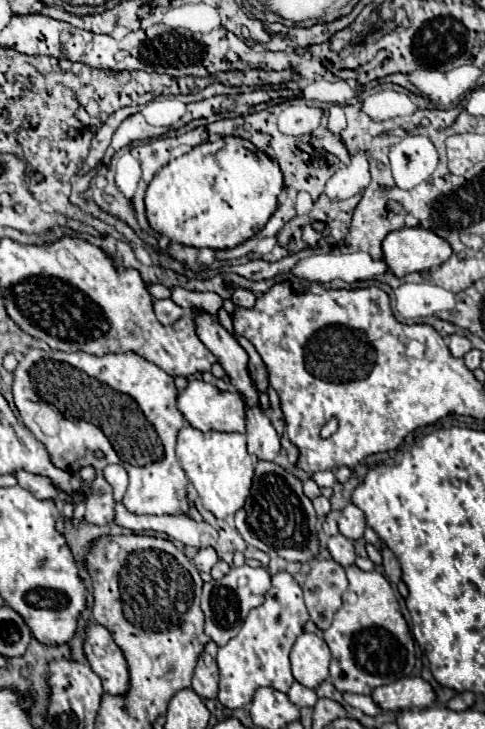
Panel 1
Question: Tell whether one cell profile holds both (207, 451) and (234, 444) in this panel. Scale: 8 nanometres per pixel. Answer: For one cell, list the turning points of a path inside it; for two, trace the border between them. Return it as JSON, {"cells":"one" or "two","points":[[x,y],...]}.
{"cells":"one","points":[[212,443],[235,449]]}

